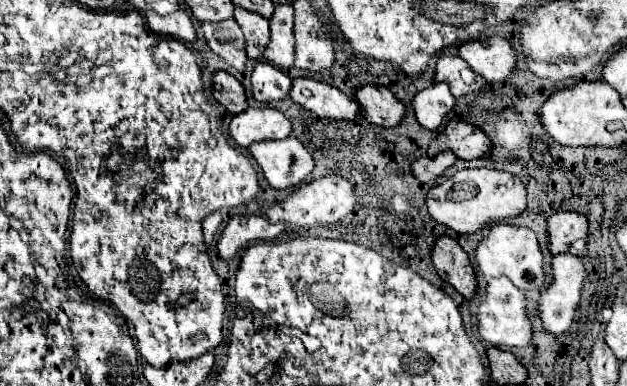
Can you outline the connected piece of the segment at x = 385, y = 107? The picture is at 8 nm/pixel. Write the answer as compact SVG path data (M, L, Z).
M373 84L361 86L355 90L353 98L359 104L361 118L365 118L367 122L377 124L377 126L391 128L391 126L399 124L405 114L403 104L385 86L373 86Z

